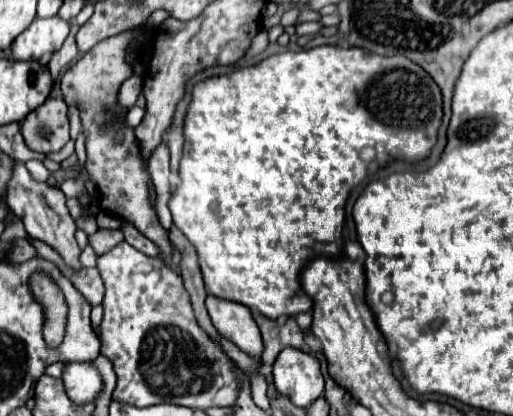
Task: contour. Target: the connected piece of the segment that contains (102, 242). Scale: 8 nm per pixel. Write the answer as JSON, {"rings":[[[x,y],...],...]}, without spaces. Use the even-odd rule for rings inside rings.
{"rings":[[[98,230],[94,236],[90,236],[90,244],[92,244],[92,248],[96,250],[98,256],[112,250],[122,240],[124,240],[122,230]]]}

